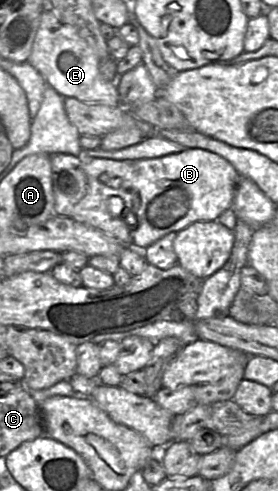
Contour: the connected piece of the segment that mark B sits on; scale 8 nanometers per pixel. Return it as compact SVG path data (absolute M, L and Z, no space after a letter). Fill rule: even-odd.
M200 148L157 158L83 158L87 189L70 217L143 252L163 236L196 221L213 221L232 207L240 174L223 157Z

